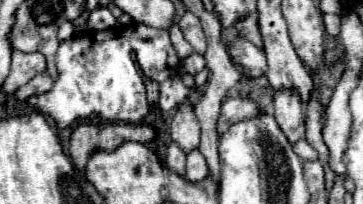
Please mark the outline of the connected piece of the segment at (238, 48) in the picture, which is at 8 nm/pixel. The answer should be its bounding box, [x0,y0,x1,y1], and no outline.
[221,27,267,79]

